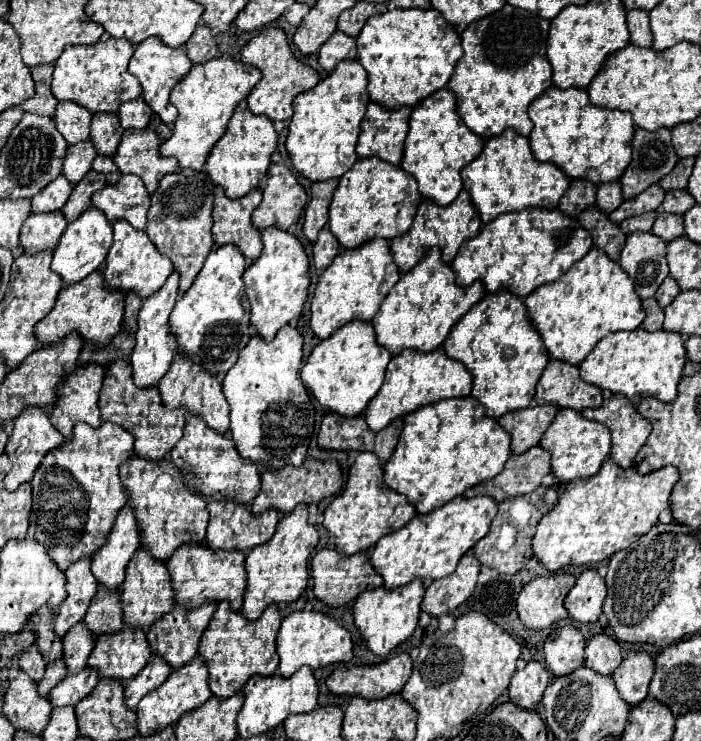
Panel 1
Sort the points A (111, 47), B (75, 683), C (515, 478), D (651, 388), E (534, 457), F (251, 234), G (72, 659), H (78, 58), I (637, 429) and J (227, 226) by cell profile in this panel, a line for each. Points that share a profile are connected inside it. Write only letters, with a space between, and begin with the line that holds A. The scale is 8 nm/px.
A H
B
C E
D
F J
G
I

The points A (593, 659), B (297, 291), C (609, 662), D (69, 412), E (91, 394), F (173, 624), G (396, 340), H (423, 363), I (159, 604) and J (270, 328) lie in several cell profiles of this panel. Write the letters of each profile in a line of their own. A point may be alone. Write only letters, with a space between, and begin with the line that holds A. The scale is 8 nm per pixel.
A C
B J
D E
F
G
H
I

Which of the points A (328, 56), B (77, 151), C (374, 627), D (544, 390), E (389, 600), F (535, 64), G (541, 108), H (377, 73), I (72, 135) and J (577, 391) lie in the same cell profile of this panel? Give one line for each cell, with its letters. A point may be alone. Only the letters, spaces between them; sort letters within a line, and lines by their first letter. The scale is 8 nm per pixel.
A
B
C E
D J
F
G
H
I

